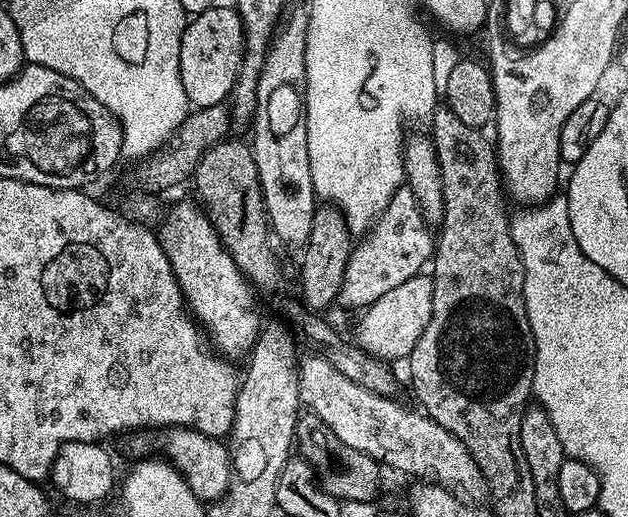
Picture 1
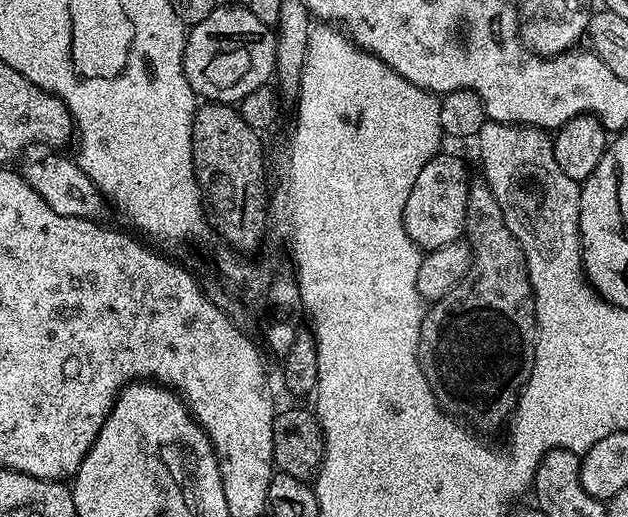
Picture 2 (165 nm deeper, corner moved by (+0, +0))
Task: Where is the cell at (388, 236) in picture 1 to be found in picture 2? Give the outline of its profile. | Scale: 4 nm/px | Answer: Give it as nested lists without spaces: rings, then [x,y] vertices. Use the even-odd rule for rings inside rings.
[[[438,154],[433,160],[426,162],[426,166],[422,166],[422,174],[418,174],[414,190],[410,190],[406,198],[406,234],[421,250],[457,243],[464,234],[470,175],[468,176],[467,166],[458,157],[444,155]]]

